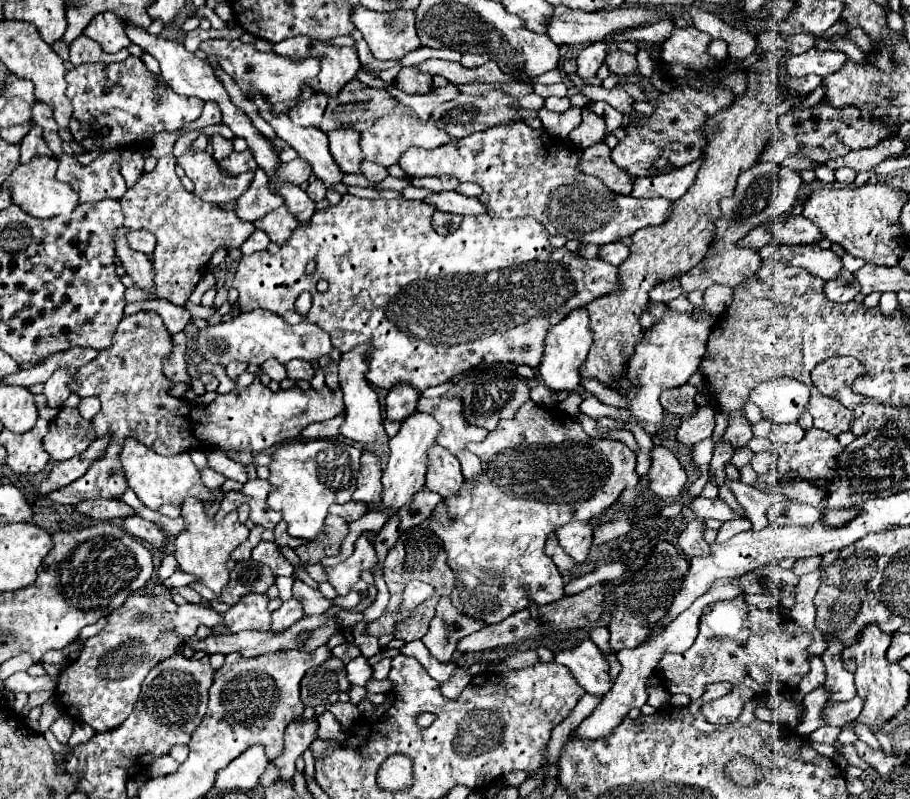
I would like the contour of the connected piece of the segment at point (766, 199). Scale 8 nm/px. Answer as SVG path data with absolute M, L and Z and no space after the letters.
M756 163L752 169L742 173L734 195L720 201L722 215L716 219L714 239L710 243L706 257L696 267L692 267L690 271L680 275L682 291L684 293L704 291L716 283L740 285L750 275L754 275L756 267L760 267L760 255L758 255L758 251L754 251L750 247L738 247L738 241L742 237L746 237L748 231L752 231L760 223L764 223L768 219L784 217L794 207L800 185L802 185L802 177L796 171L792 171L784 165L776 165L776 163Z

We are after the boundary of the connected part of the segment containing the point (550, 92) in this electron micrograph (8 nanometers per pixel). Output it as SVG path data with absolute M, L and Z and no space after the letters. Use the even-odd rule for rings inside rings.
M556 83L556 85L534 85L534 93L546 97L566 97L566 85L564 83Z

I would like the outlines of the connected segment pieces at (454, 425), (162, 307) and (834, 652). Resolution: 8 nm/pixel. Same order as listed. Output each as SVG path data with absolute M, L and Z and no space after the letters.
M444 395L444 397L438 397L438 399L420 397L416 411L432 415L442 425L442 431L436 437L436 441L442 447L446 447L460 461L462 475L466 479L480 473L480 459L474 453L466 451L464 445L468 441L484 441L488 431L482 429L482 427L466 423L464 403L458 395L450 395L450 397Z
M164 299L129 303L124 308L124 315L130 316L141 310L158 313L162 317L162 321L164 321L164 325L166 325L166 329L168 329L170 335L184 331L184 327L190 321L190 311L188 309L178 307L178 305L174 305L170 301L164 301Z
M828 637L828 649L822 655L822 661L826 665L826 683L824 687L830 691L830 699L834 701L848 701L856 695L854 689L854 677L842 667L842 649L840 641L834 641L834 637Z

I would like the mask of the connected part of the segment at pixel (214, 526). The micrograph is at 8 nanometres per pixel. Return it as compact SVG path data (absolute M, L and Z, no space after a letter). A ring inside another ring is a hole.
M188 499L182 505L182 519L184 519L184 529L174 541L174 555L182 571L198 575L200 583L210 587L216 595L226 587L228 583L228 559L230 553L248 539L248 529L238 521L238 513L232 511L224 517L224 521L214 521L204 513L204 505L198 499Z

